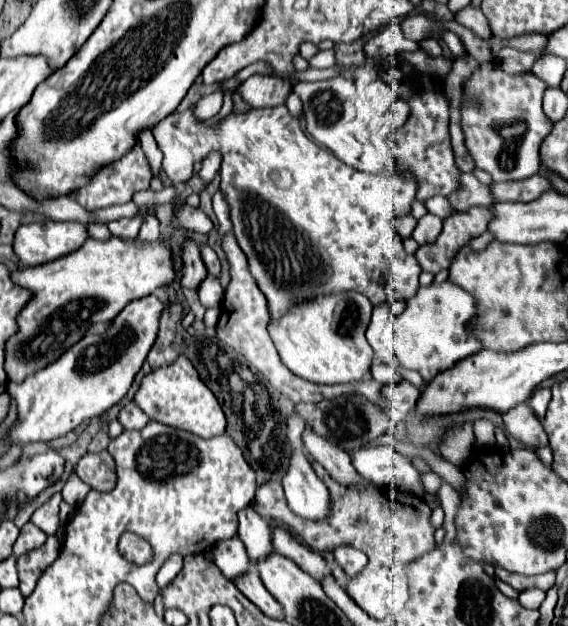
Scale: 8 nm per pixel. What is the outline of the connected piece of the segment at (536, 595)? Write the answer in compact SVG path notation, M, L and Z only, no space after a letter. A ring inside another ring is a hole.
M525 588L519 592L518 601L524 608L539 609L543 600L545 599L545 592L539 588ZM532 603L532 605L530 605Z

